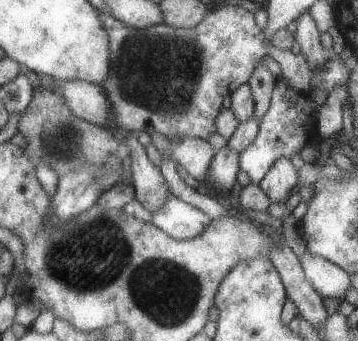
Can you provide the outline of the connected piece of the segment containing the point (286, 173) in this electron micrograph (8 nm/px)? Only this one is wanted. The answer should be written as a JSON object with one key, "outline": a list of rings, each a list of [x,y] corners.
{"outline":[[[280,157],[258,185],[273,202],[287,202],[300,184],[296,167],[287,157]]]}

